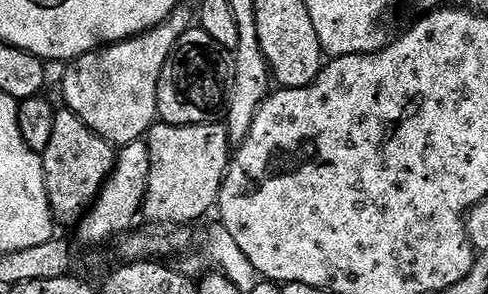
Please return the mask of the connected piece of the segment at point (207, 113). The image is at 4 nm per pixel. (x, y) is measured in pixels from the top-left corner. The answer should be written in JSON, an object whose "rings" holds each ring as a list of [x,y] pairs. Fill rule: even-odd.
{"rings":[[[192,28],[179,37],[175,50],[169,56],[165,68],[161,72],[161,80],[157,88],[158,117],[171,126],[199,126],[203,122],[212,121],[215,113],[222,111],[227,104],[227,95],[231,93],[231,80],[233,77],[232,51],[221,48],[213,36],[204,30]]]}

